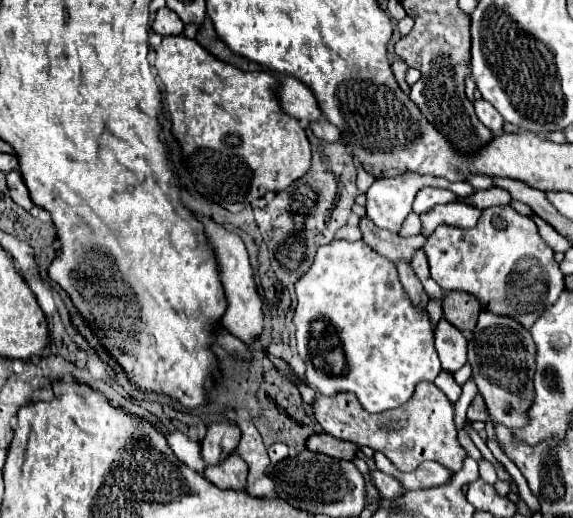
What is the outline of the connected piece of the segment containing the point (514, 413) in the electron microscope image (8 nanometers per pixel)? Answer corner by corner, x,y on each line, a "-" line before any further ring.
486,311
480,313
478,325
468,341
468,363
472,365
472,377
486,401
490,417
510,429
522,429
522,425
526,425
526,409
530,409
530,405
534,403
534,373
536,373
534,355
536,355
534,339
530,331
526,331
526,327
518,325
518,321
512,321
512,317
506,315

